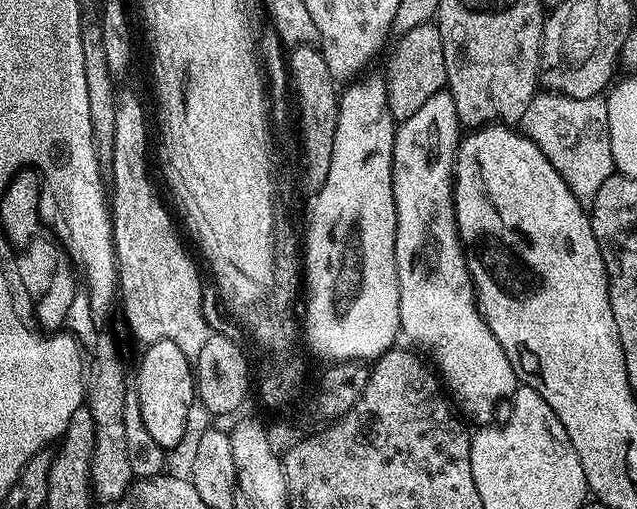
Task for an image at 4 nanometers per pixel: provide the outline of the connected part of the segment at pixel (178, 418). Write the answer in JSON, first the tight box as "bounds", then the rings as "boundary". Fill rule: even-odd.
{"bounds":[136,342,196,450],"boundary":[[[156,342],[145,345],[146,353],[138,364],[136,391],[140,410],[144,414],[144,426],[160,446],[173,450],[186,436],[186,423],[190,420],[190,403],[196,400],[196,381],[192,361],[173,342]]]}

